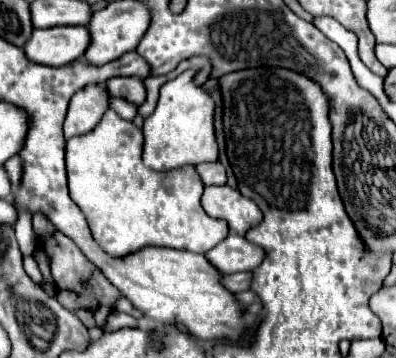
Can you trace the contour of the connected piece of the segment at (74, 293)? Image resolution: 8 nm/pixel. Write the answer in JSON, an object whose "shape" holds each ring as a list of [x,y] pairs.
{"shape":[[[57,232],[51,240],[41,242],[41,248],[51,256],[51,274],[57,284],[57,298],[63,306],[67,306],[69,312],[85,312],[89,316],[81,316],[83,324],[87,328],[103,328],[107,316],[111,314],[113,302],[121,296],[119,290],[89,262],[83,260],[83,254],[77,246],[69,246],[69,238],[63,238],[61,232]]]}

